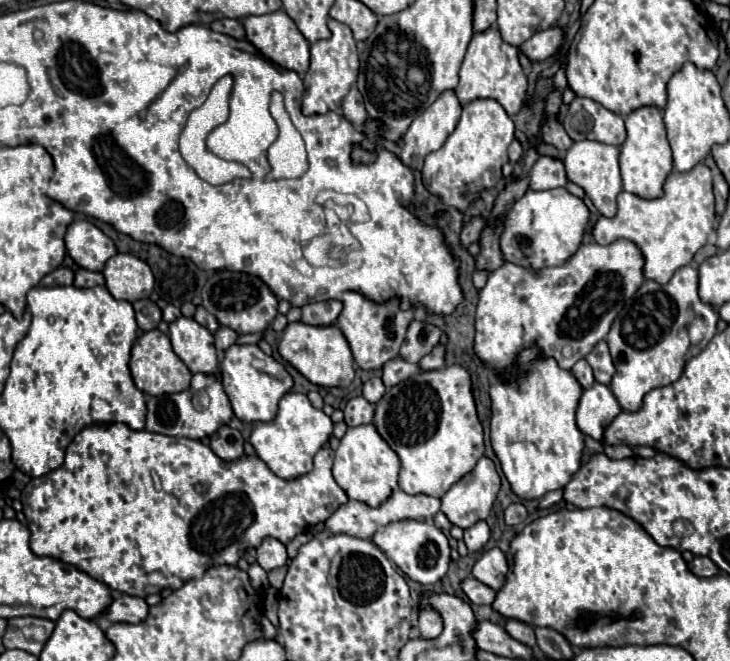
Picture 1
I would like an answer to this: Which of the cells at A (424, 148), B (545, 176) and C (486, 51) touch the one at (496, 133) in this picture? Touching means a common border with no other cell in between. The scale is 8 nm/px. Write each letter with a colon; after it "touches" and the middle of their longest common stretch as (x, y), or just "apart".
A: touches (445, 139)
B: apart
C: touches (492, 99)

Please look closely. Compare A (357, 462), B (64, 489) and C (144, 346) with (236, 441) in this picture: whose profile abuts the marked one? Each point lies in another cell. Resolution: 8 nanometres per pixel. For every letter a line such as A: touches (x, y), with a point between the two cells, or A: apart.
A: apart
B: touches (223, 459)
C: apart

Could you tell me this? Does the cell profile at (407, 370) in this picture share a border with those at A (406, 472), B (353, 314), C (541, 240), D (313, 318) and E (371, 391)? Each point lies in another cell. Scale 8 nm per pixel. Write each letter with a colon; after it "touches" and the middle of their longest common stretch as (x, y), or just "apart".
A: touches (404, 380)
B: touches (390, 359)
C: apart
D: apart
E: touches (383, 381)

